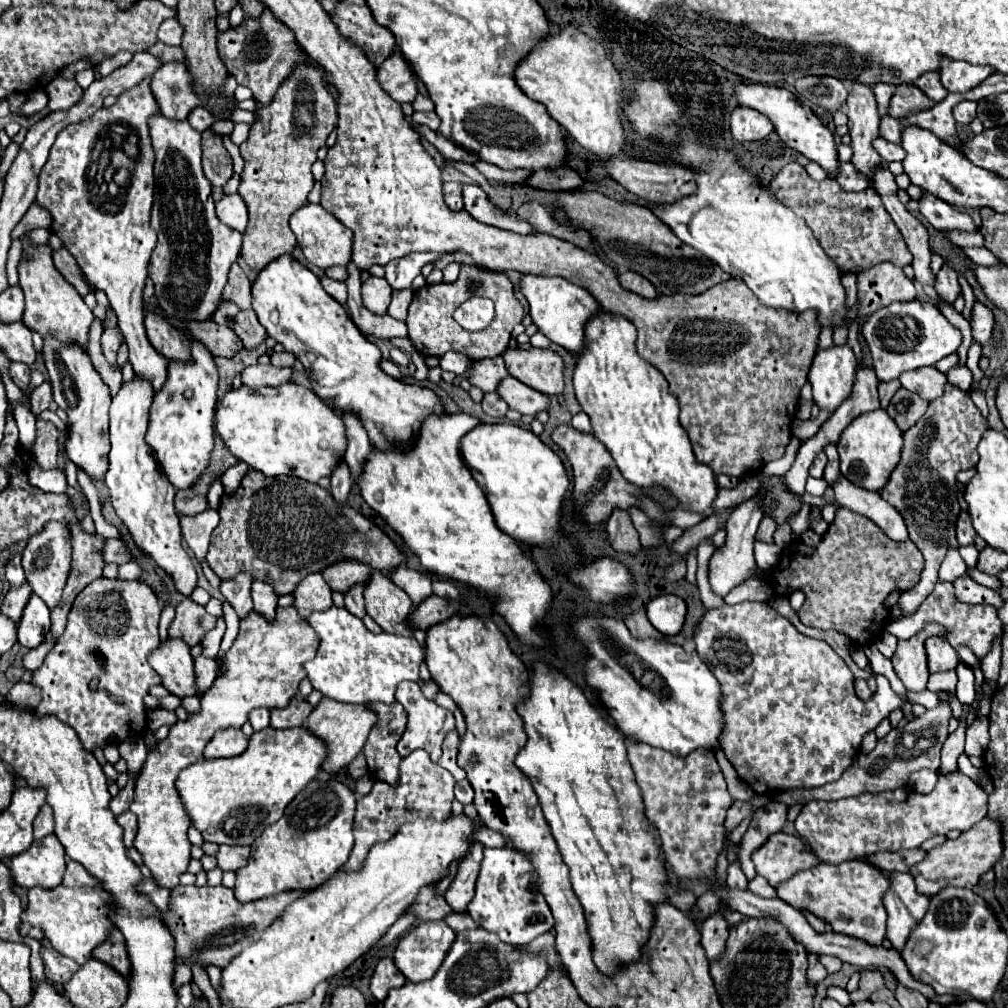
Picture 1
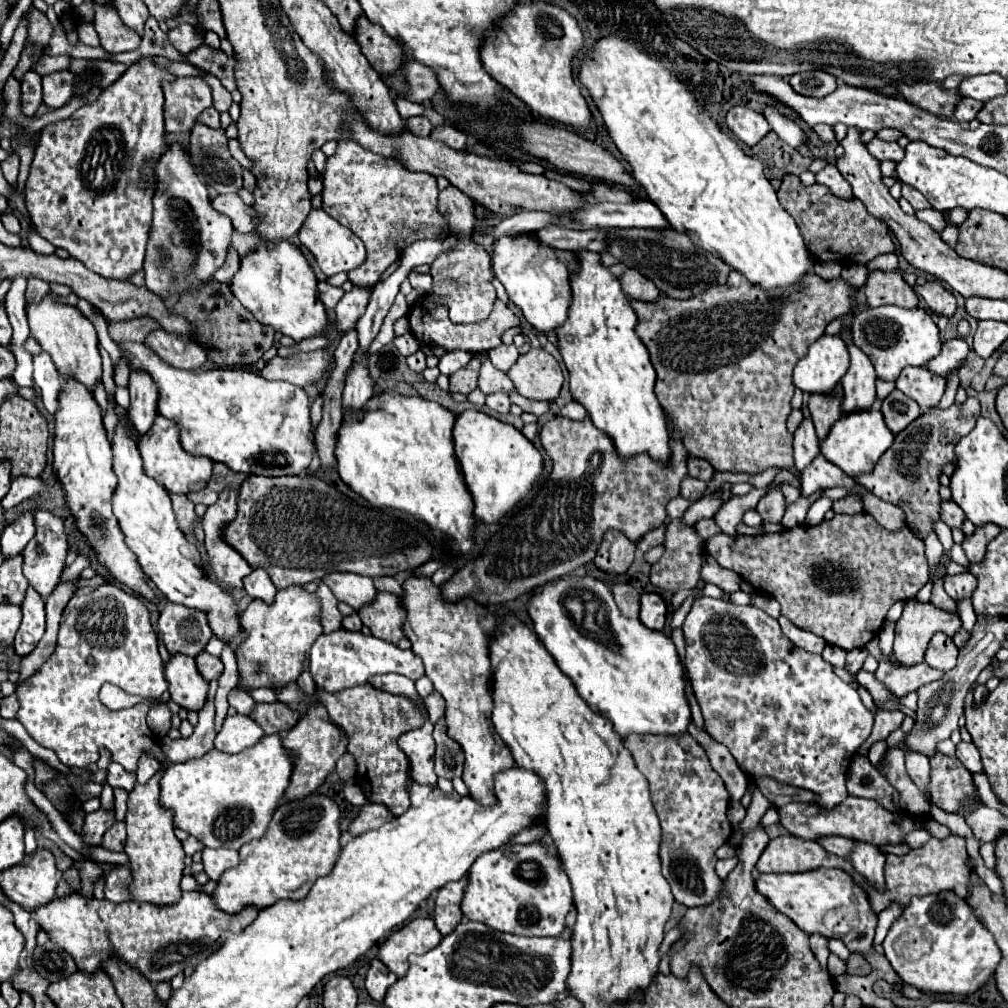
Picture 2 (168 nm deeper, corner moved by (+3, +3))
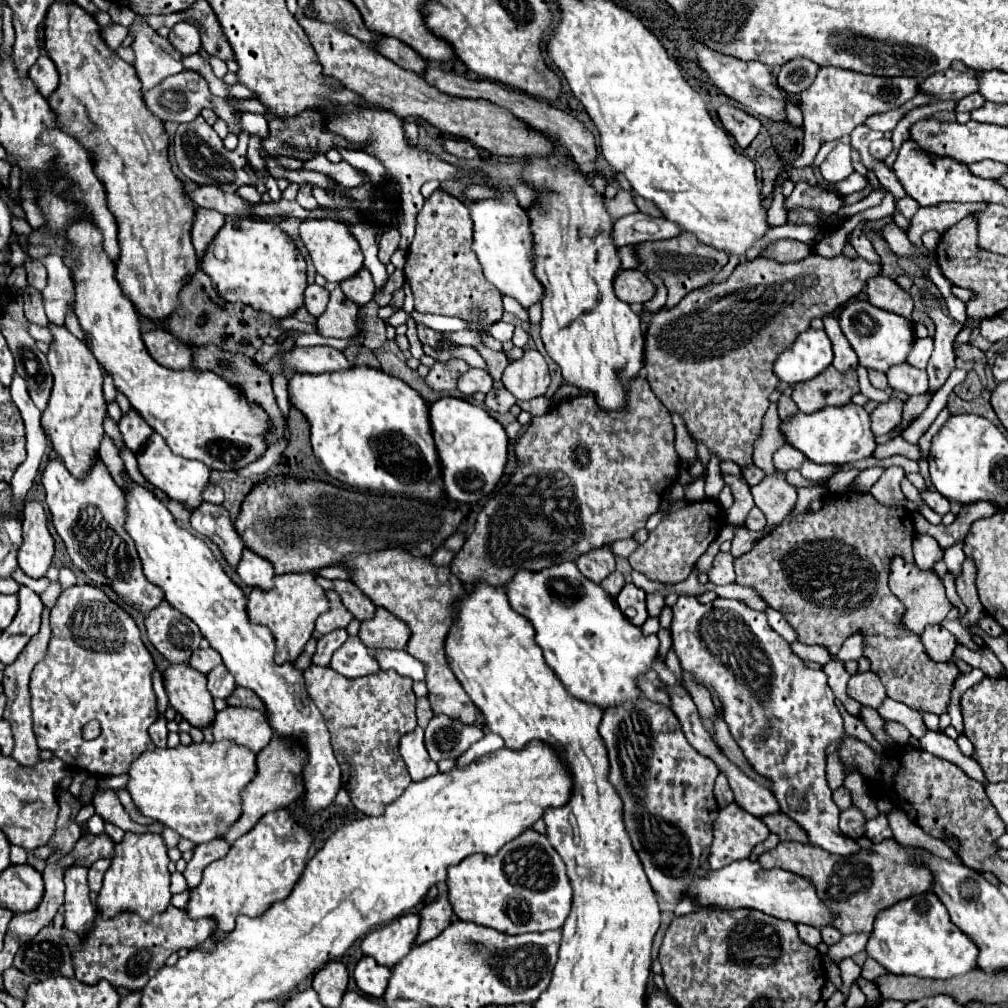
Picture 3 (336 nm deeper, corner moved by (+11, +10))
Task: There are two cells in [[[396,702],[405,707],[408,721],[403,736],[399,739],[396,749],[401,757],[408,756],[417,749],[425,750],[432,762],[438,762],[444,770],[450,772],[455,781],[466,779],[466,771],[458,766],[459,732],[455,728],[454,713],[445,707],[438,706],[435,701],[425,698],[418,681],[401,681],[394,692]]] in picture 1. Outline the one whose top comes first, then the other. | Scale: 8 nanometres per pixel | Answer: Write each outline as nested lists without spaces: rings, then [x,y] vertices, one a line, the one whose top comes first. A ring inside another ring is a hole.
[[[401,681],[394,692],[396,702],[405,707],[408,721],[403,736],[399,739],[396,749],[401,757],[408,756],[417,749],[425,750],[432,762],[441,758],[442,745],[447,732],[455,727],[454,713],[445,707],[438,706],[435,701],[425,698],[418,681]]]
[[[452,728],[447,732],[442,745],[441,758],[438,758],[438,764],[444,770],[450,772],[455,781],[466,779],[466,771],[458,766],[456,760],[458,753],[458,742],[460,742],[459,732],[457,728]]]

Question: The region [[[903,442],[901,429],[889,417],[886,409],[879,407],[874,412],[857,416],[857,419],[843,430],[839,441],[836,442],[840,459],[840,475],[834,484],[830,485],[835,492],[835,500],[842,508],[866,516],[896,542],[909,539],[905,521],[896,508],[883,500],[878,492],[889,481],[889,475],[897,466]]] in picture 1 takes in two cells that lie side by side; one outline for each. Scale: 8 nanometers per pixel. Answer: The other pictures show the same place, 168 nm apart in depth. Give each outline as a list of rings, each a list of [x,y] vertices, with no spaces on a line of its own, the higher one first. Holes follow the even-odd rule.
[[[879,407],[874,412],[857,416],[857,419],[843,430],[839,441],[836,442],[840,459],[840,475],[865,490],[878,493],[889,481],[889,475],[900,460],[903,442],[901,429],[889,417],[886,409]]]
[[[839,475],[830,487],[835,492],[835,500],[842,508],[866,516],[875,522],[891,540],[904,542],[909,539],[901,514],[886,500],[883,500],[877,492],[865,490],[865,488],[849,482],[849,479],[843,475]]]

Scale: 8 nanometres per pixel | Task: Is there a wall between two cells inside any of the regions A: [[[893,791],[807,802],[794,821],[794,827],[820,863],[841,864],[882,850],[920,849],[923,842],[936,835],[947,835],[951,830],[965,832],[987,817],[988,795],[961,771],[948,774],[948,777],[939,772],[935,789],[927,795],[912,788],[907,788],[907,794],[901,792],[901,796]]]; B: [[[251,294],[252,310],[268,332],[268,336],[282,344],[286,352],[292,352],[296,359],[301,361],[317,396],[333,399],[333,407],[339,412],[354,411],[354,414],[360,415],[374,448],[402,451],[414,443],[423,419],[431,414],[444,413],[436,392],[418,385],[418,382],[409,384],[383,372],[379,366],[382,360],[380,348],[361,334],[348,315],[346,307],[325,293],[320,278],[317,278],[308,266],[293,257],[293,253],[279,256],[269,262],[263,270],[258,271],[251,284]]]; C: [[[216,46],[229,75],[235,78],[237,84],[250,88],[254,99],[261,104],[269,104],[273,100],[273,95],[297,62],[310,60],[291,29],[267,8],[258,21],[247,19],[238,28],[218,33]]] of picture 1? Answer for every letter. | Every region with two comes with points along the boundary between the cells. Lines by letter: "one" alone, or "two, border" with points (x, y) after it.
A: one
B: one
C: one

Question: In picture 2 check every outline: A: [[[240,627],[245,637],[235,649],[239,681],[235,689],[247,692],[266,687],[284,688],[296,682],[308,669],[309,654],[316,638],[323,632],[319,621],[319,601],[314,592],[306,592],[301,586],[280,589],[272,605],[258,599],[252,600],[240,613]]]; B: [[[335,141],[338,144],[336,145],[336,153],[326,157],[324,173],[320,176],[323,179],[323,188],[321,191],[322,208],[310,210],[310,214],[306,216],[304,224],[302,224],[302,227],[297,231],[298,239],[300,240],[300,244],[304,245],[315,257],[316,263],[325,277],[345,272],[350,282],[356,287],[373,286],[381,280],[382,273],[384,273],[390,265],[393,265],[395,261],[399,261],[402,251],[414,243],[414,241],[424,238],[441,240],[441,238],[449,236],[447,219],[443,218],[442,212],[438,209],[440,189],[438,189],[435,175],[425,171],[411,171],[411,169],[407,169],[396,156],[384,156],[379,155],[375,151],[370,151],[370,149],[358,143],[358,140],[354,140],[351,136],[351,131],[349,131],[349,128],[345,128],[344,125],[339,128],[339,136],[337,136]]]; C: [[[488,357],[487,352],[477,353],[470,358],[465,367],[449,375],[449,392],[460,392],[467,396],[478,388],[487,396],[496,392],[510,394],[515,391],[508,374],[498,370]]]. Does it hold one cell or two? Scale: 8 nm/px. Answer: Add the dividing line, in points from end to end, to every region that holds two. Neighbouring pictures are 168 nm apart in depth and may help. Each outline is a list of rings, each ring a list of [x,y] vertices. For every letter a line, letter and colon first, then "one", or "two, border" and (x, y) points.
A: one
B: two, border (320, 208), (345, 225), (363, 244), (365, 249), (364, 260), (346, 273)
C: two, border (476, 355), (482, 360), (478, 372), (477, 387)

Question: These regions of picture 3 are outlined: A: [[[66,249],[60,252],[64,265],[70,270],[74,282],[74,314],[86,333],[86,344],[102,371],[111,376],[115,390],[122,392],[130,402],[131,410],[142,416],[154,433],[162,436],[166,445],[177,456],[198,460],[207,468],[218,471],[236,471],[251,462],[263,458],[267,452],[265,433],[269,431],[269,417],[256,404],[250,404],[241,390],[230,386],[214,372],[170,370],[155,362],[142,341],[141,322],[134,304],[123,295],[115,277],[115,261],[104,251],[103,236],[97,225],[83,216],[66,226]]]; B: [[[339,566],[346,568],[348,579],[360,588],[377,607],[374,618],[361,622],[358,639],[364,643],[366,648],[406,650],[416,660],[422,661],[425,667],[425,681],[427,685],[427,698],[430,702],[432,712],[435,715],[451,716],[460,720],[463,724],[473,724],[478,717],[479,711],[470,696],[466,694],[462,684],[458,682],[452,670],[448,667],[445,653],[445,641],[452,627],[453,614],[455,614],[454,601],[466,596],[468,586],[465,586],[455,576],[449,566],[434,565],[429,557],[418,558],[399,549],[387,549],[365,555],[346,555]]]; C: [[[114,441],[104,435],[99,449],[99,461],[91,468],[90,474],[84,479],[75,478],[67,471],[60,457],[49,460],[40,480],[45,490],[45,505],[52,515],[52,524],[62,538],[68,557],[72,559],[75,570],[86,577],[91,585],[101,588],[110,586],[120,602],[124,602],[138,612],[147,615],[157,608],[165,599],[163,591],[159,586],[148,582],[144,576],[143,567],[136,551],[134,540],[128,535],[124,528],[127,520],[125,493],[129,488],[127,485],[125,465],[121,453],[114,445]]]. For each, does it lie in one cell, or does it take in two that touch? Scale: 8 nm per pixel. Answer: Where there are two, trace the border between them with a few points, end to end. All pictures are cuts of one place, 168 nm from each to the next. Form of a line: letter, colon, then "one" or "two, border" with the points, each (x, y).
A: one
B: two, border (377, 607), (384, 607), (407, 625), (410, 635), (405, 649)
C: two, border (99, 461), (111, 477), (124, 493)

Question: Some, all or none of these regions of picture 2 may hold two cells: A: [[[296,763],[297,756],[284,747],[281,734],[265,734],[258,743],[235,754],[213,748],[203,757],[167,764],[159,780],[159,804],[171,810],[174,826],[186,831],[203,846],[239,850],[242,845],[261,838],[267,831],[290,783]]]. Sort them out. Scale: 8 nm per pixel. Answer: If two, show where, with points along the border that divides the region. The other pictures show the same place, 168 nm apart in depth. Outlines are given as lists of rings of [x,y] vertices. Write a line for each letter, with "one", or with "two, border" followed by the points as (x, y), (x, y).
A: one

